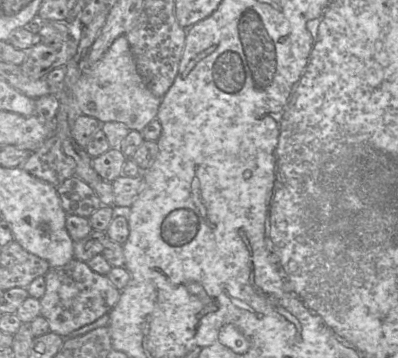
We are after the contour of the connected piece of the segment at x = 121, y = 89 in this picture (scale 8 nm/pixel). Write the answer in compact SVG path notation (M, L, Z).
M125 35L116 38L102 58L81 76L73 87L73 94L79 110L83 115L96 118L103 123L123 123L130 130L139 132L153 119L157 119L157 113L161 103L161 99L152 94L138 73L129 42Z

